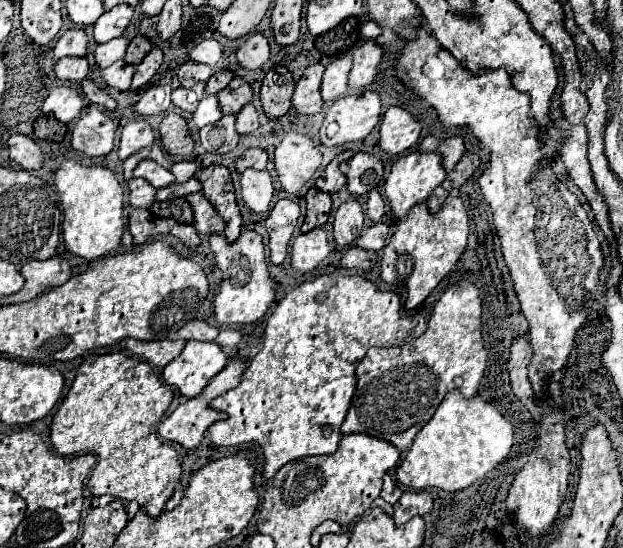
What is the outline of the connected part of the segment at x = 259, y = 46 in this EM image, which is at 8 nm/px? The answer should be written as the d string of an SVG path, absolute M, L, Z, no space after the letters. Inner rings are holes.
M252 34L248 40L236 50L238 64L246 70L258 70L270 58L270 46L264 34Z

